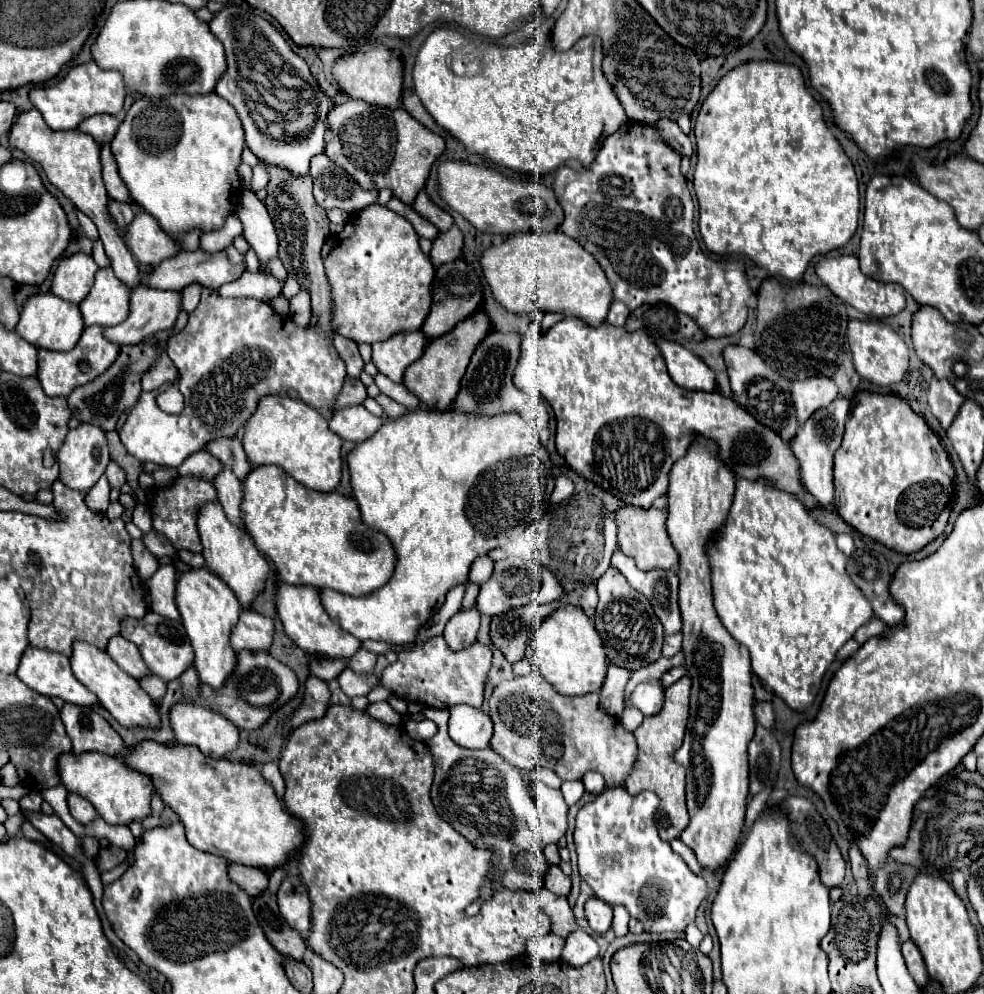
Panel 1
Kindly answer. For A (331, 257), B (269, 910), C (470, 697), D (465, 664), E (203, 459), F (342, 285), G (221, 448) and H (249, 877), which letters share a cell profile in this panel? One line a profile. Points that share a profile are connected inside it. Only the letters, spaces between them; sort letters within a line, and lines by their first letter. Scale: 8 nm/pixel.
A F
B
C D
E
G
H

